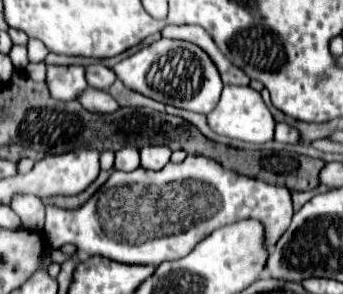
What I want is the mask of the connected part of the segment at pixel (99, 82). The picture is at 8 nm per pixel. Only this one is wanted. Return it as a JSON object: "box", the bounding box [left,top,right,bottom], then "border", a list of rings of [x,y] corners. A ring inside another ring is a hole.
{"box":[86,64,116,90],"border":[[[102,64],[88,66],[86,68],[86,78],[90,80],[90,86],[96,88],[96,90],[108,90],[116,82],[114,72],[110,68],[102,66]]]}

